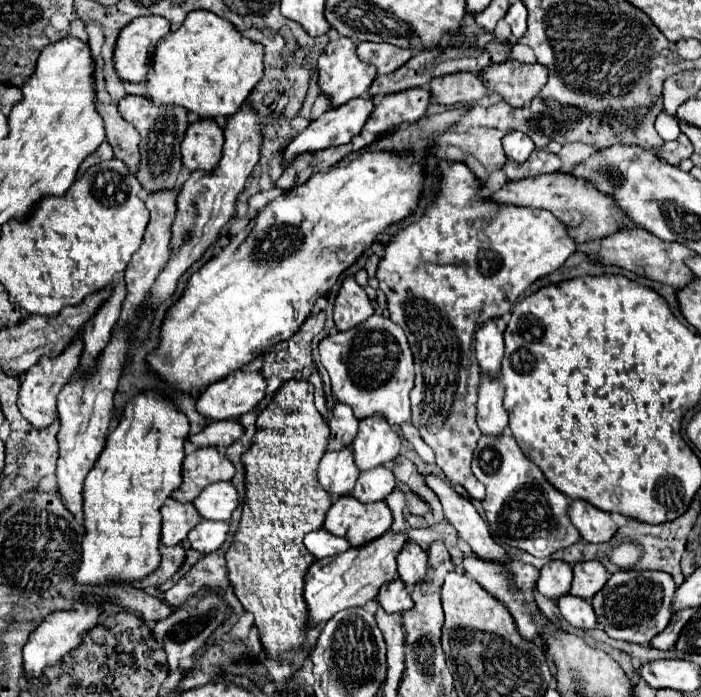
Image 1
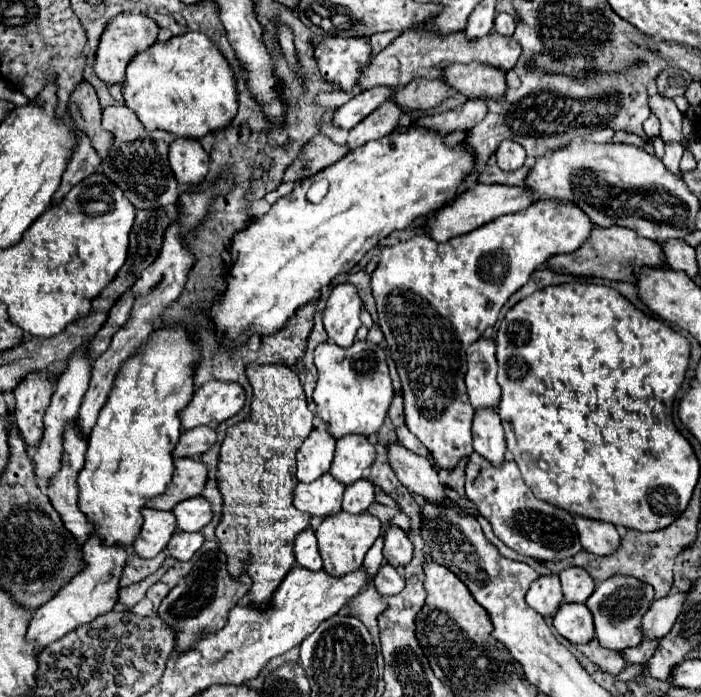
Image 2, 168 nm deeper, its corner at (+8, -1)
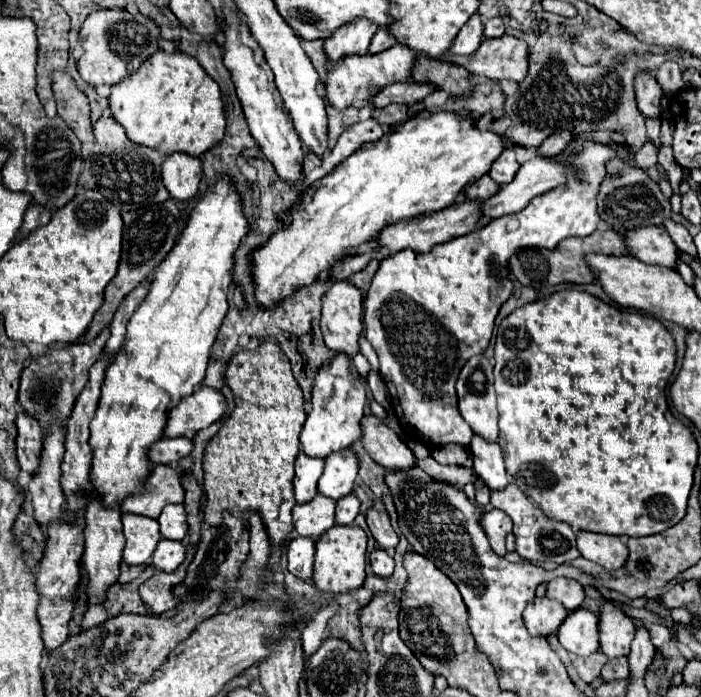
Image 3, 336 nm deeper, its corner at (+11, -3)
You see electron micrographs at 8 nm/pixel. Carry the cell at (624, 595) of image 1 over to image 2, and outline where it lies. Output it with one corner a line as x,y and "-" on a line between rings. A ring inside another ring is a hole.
611,576
605,582
597,584
595,592
585,602
595,620
595,638
601,646
609,650
623,652
629,646
637,646
643,638
641,618
655,600
655,590
651,584
643,584
633,576

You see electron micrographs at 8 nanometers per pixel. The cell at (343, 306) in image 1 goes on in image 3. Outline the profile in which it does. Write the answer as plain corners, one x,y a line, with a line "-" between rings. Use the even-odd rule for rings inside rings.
338,280
322,296
322,320
320,328
324,342
334,352
356,356
360,352
358,338
364,332
362,326
362,290
346,280

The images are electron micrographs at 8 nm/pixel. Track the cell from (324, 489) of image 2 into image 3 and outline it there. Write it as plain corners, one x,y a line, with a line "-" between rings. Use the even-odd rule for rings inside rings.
320,494
304,504
292,508
292,524
300,536
320,538
326,530
330,530
334,522
334,506
336,502
328,502
328,498
320,498

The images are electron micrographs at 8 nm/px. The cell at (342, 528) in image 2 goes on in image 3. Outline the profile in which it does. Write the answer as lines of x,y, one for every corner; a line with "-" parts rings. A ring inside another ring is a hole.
334,526
316,542
314,554
314,586
320,592
344,594
364,586
366,580
366,532
358,526

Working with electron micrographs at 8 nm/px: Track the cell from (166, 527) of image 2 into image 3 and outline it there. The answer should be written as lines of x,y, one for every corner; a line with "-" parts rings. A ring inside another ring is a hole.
124,514
122,516
122,532
126,536
126,546
122,552
122,560
126,564
146,564
146,560
152,556
156,544
160,542
158,522
152,518
136,516
136,514

